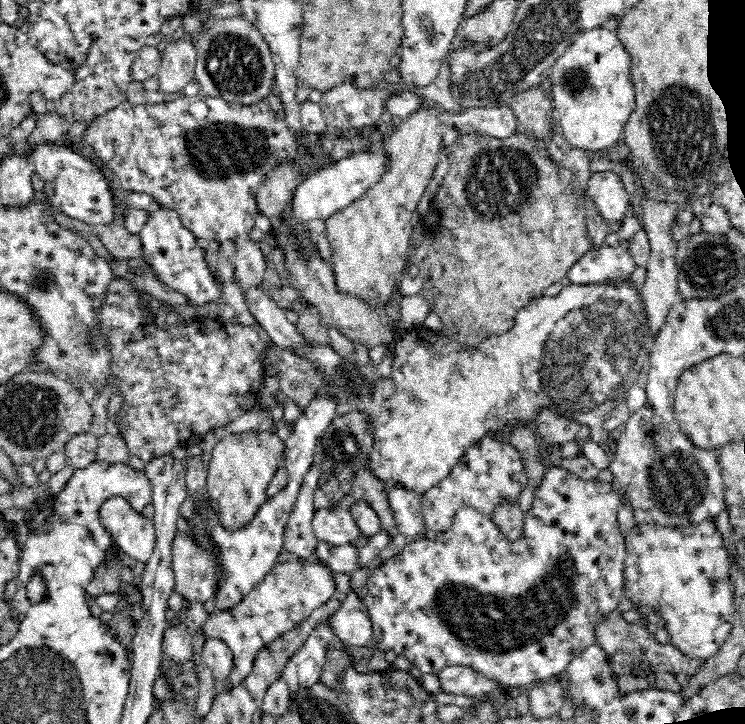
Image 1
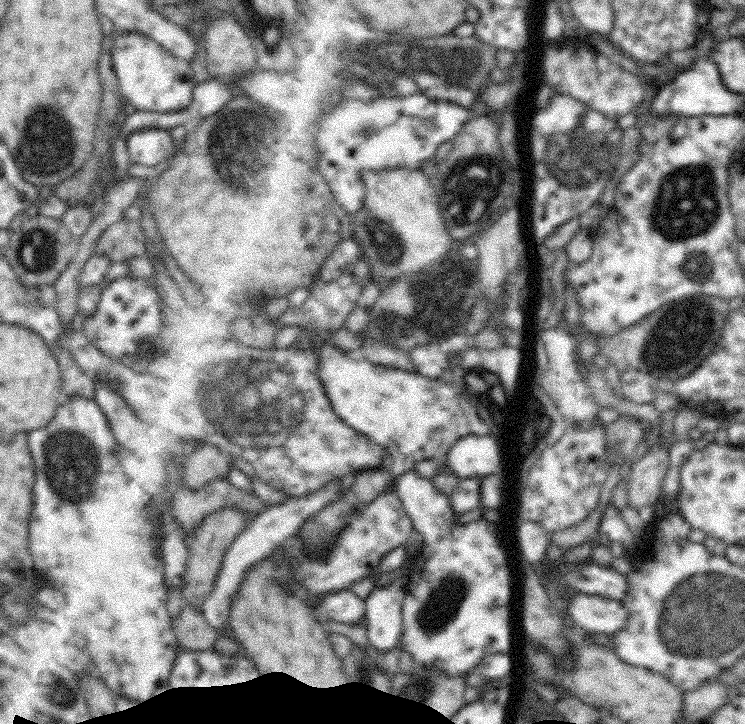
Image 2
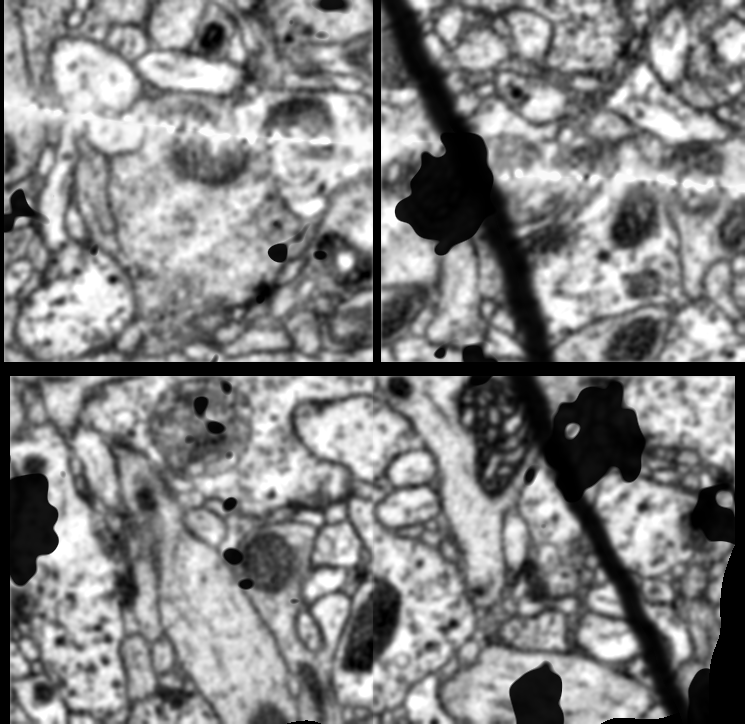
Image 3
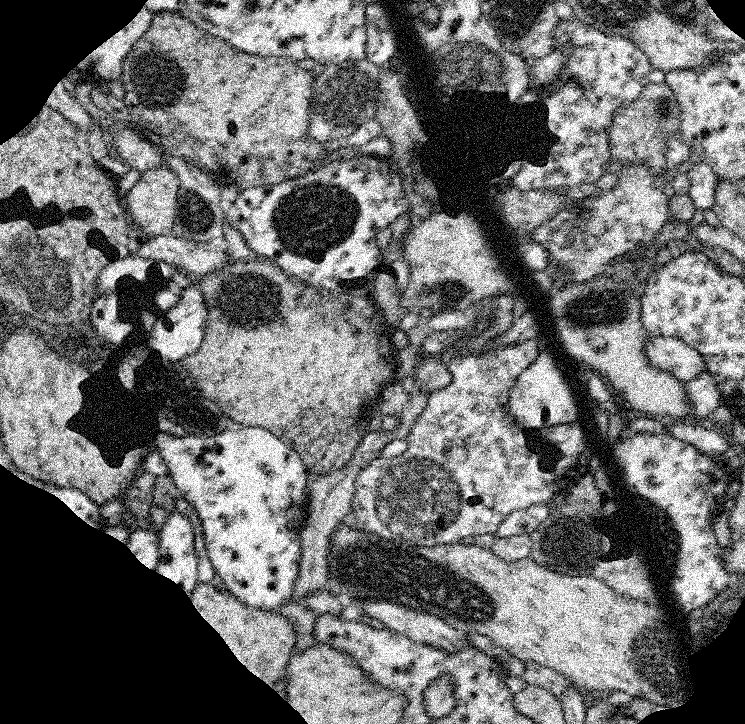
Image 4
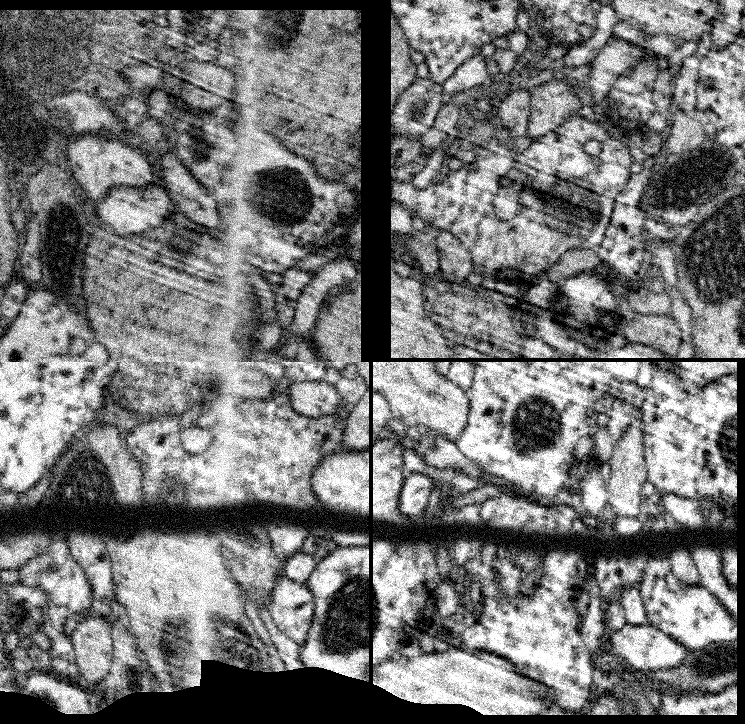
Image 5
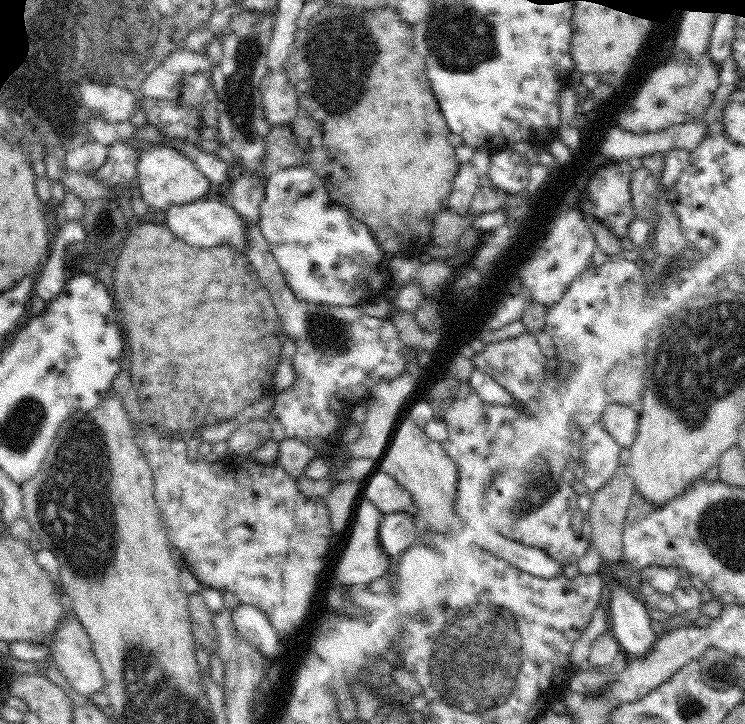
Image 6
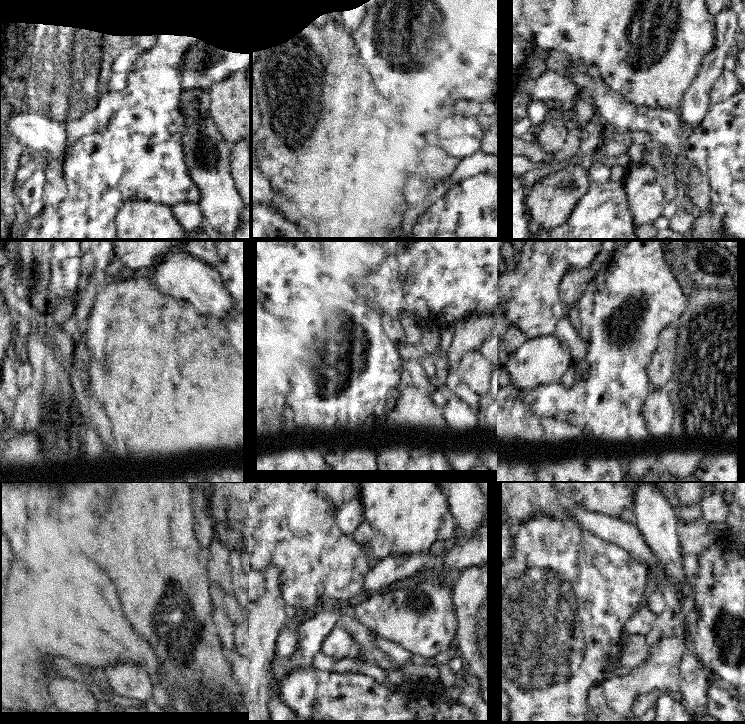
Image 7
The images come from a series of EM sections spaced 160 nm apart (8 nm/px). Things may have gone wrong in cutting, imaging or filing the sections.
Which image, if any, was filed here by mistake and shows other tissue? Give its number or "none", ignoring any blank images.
none

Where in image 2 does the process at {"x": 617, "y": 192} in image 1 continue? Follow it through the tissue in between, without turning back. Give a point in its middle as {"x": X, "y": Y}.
{"x": 148, "y": 147}

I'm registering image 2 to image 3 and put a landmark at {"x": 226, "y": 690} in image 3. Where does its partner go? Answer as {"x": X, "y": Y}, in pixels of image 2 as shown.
{"x": 273, "y": 663}

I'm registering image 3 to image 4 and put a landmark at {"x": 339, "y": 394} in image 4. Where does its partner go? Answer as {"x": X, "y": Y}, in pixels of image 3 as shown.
{"x": 211, "y": 282}

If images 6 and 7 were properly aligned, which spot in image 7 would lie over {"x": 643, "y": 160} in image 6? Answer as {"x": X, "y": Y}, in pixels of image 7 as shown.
{"x": 666, "y": 131}

